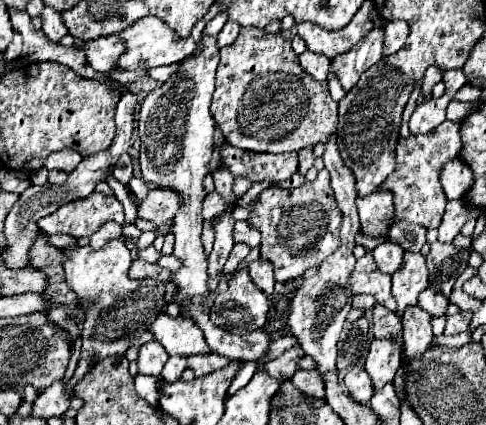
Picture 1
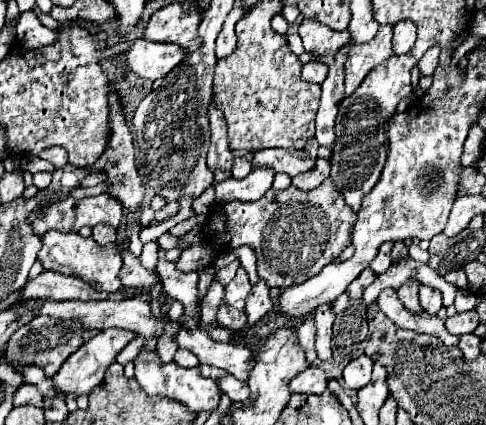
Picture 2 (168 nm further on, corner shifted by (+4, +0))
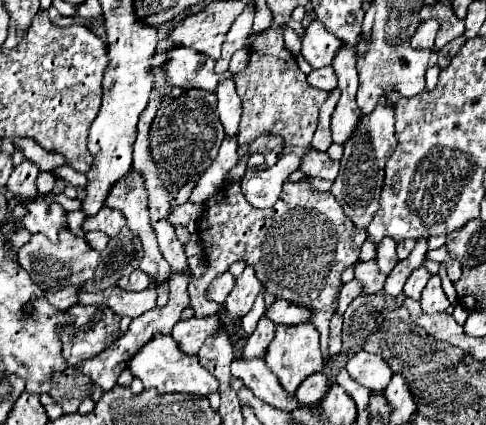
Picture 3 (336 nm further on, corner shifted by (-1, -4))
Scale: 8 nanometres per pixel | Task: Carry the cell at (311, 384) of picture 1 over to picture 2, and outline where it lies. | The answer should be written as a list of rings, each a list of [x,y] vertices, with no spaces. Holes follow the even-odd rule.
[[[309,366],[289,382],[289,390],[297,394],[321,394],[327,388],[327,374],[321,366]]]

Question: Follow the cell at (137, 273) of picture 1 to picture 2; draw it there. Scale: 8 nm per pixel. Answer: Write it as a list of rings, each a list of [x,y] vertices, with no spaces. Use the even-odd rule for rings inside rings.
[[[129,250],[123,252],[123,268],[119,274],[121,282],[129,288],[137,288],[137,290],[147,290],[149,286],[153,286],[155,282],[159,282],[159,274],[157,270],[147,270],[137,256],[133,256]]]

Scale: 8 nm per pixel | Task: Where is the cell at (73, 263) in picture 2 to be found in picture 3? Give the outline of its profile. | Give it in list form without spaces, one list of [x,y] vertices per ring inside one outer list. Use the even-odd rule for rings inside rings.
[[[64,226],[58,232],[58,242],[50,242],[44,234],[34,234],[26,246],[18,250],[18,264],[32,276],[32,282],[42,286],[44,292],[60,290],[66,286],[82,286],[88,278],[94,278],[94,270],[98,266],[98,252],[92,250],[84,238],[78,238]]]

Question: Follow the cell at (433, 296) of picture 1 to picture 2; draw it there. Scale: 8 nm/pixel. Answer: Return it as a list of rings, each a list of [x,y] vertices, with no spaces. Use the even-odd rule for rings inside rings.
[[[419,286],[419,300],[421,300],[421,306],[425,312],[429,314],[437,314],[441,308],[443,308],[443,300],[441,300],[441,292],[431,288],[431,286]]]

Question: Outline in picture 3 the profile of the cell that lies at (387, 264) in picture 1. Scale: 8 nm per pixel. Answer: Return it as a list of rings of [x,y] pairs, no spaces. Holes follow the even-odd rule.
[[[382,238],[382,242],[378,244],[376,262],[378,262],[382,274],[390,274],[392,272],[392,268],[398,262],[398,258],[396,258],[396,242],[392,238]]]

